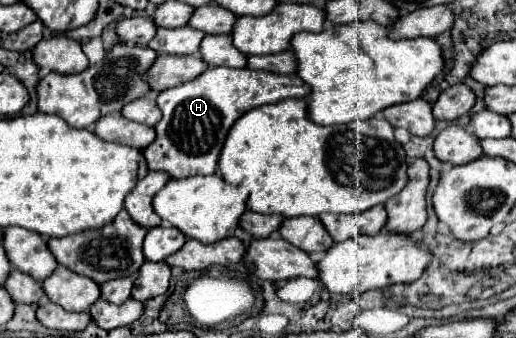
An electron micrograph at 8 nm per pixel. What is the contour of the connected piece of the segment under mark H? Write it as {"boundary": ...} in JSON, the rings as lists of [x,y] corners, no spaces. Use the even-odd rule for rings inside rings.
{"boundary":[[[224,66],[206,68],[198,78],[180,86],[168,88],[158,94],[156,102],[162,112],[160,122],[154,126],[156,138],[144,150],[150,170],[162,170],[170,178],[186,178],[196,174],[214,174],[222,142],[232,124],[252,108],[276,104],[286,98],[306,98],[308,86],[300,78],[268,74],[264,70],[228,70]]]}

